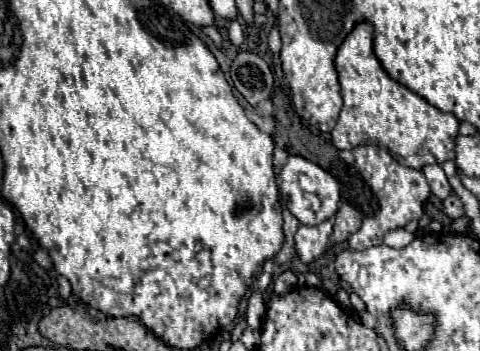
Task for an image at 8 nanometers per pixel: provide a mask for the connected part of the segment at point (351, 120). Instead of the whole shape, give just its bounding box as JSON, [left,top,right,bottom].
[331,24,459,170]

